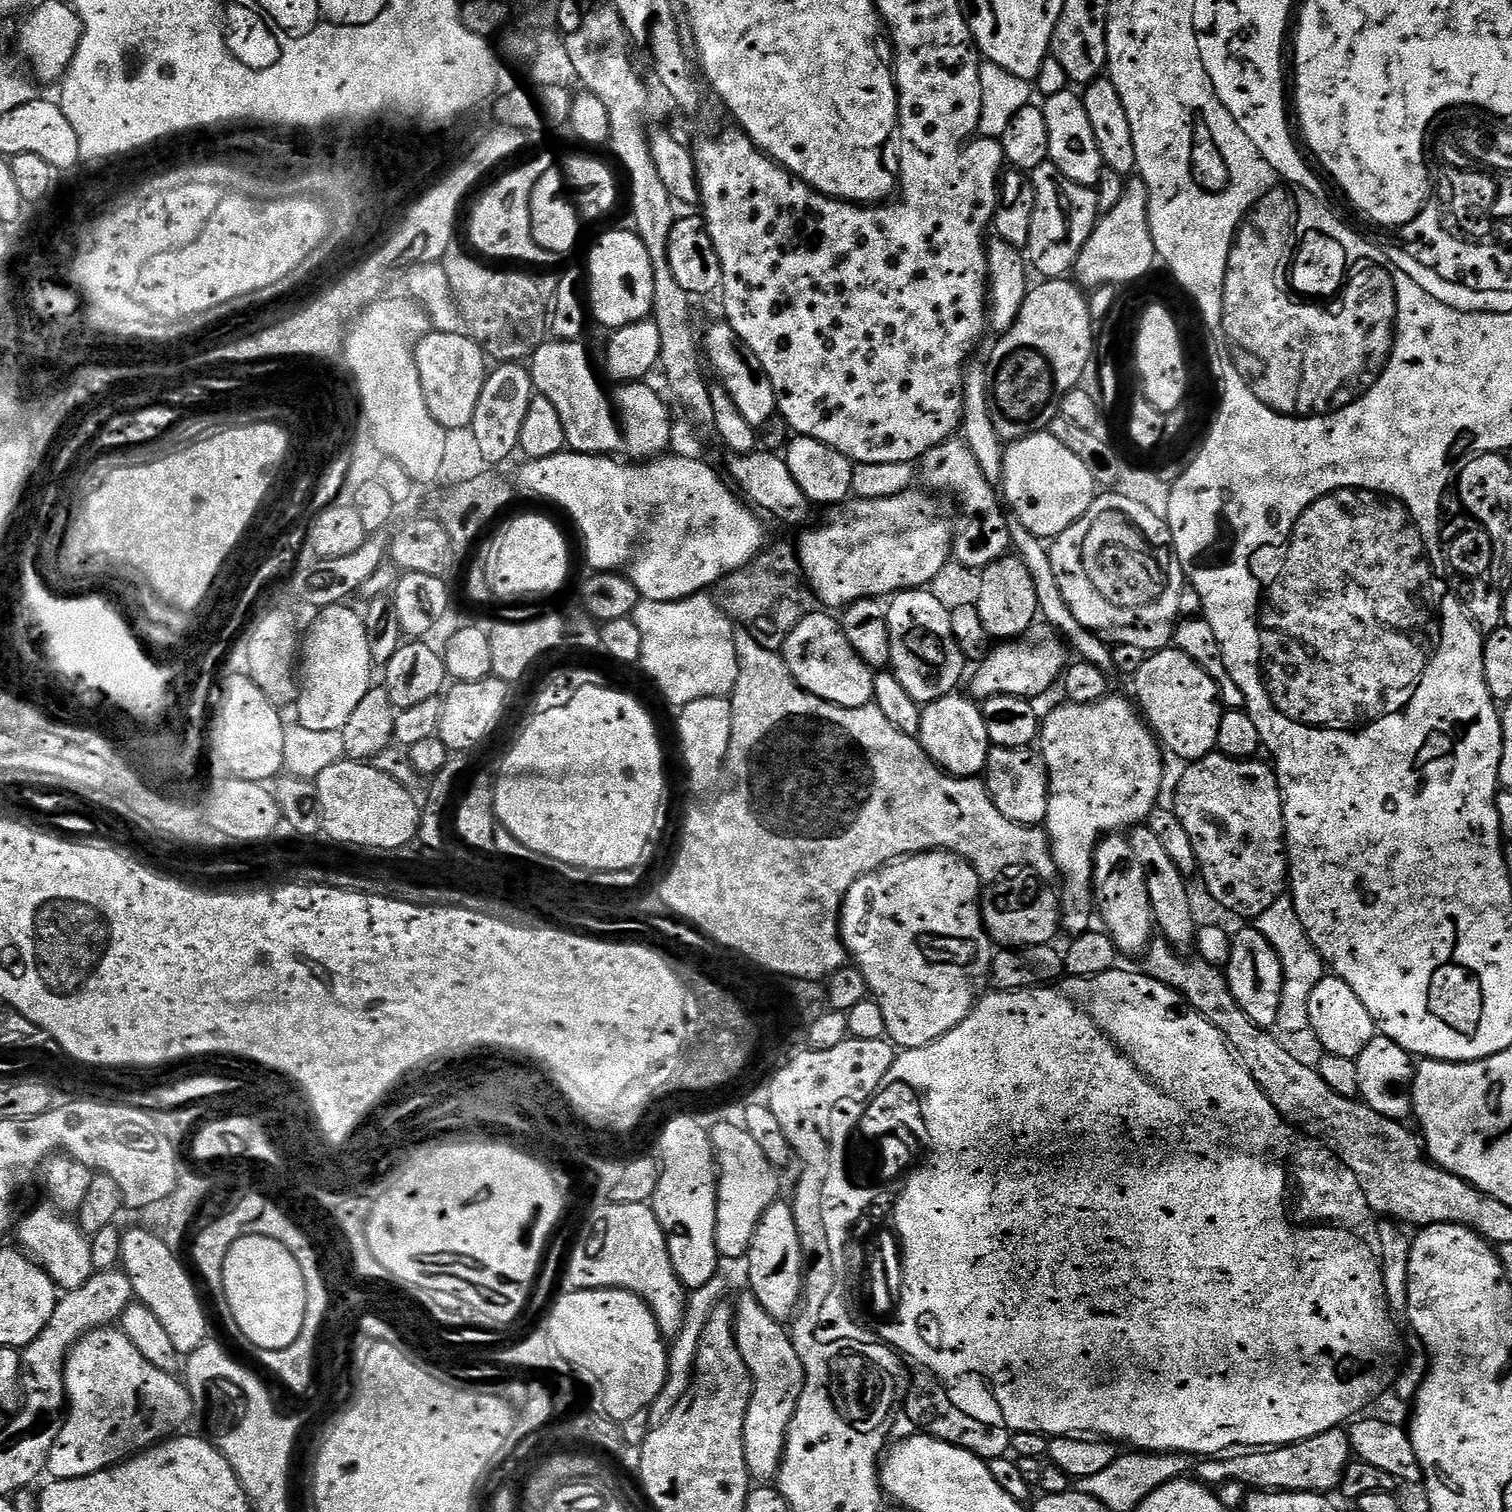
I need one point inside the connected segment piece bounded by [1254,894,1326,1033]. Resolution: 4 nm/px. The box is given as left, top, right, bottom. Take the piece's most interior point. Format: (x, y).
(1303, 967)

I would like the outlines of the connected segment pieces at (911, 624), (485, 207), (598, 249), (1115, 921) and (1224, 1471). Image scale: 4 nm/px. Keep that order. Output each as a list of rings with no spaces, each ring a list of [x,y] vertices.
[[[901,590],[888,604],[890,668],[896,673],[898,682],[902,682],[906,694],[921,706],[953,695],[966,665],[966,657],[954,638],[954,630],[950,630],[949,605],[944,605],[935,591],[928,591],[932,590]]]
[[[544,152],[533,160],[517,166],[513,172],[500,176],[480,196],[480,201],[472,208],[468,216],[468,240],[477,248],[481,257],[493,256],[496,260],[521,260],[524,264],[548,264],[554,260],[554,254],[532,237],[532,191],[538,186],[538,178],[546,170],[556,167],[558,157],[552,152]]]
[[[635,231],[608,232],[596,240],[588,252],[588,307],[593,321],[607,330],[625,328],[652,316],[654,302],[654,266],[646,246]]]
[[[1108,834],[1101,839],[1092,867],[1092,886],[1099,919],[1104,919],[1103,931],[1121,953],[1143,953],[1154,939],[1154,921],[1150,894],[1146,890],[1146,870],[1138,854],[1134,854],[1127,835]]]
[[[1338,1427],[1326,1430],[1326,1434],[1306,1438],[1297,1444],[1281,1444],[1267,1450],[1240,1450],[1223,1458],[1204,1458],[1195,1465],[1194,1472],[1209,1486],[1219,1486],[1228,1480],[1237,1480],[1252,1490],[1328,1494],[1331,1493],[1331,1488],[1339,1489],[1344,1472],[1353,1460],[1349,1433],[1343,1427]]]

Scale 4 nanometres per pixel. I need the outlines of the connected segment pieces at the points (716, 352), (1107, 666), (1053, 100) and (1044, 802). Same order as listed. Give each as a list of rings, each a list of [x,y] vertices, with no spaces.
[[[726,322],[719,323],[710,325],[708,333],[705,336],[703,333],[702,336],[702,348],[706,353],[707,363],[714,376],[714,371],[716,371],[716,376],[720,379],[717,381],[726,390],[726,394],[730,394],[730,398],[734,398],[734,406],[738,406],[742,418],[746,418],[746,422],[750,422],[752,428],[763,429],[763,424],[771,416],[777,415],[774,386],[770,386],[770,378],[766,374],[766,370],[762,370],[762,362],[758,362],[758,358],[754,358],[750,346],[746,346],[746,342],[742,342],[742,338],[738,338],[738,330],[734,330],[734,326],[730,326]]]
[[[1009,511],[1007,518],[1008,529],[1012,535],[1012,548],[1015,555],[1019,556],[1020,561],[1026,566],[1026,570],[1030,570],[1030,578],[1034,582],[1034,594],[1038,594],[1039,615],[1042,617],[1043,623],[1056,629],[1064,637],[1069,649],[1079,659],[1098,666],[1098,670],[1103,672],[1115,673],[1116,667],[1112,661],[1112,648],[1109,641],[1102,636],[1097,636],[1086,626],[1082,626],[1082,622],[1078,622],[1078,618],[1074,618],[1070,606],[1066,606],[1066,598],[1062,598],[1062,589],[1058,586],[1058,578],[1054,575],[1054,566],[1050,563],[1049,545],[1034,534],[1030,534],[1026,530],[1026,526],[1022,526],[1022,518],[1018,518],[1016,512]]]
[[[1065,90],[1047,97],[1043,101],[1042,107],[1046,118],[1046,130],[1050,134],[1049,161],[1056,164],[1058,170],[1062,170],[1062,174],[1066,174],[1066,178],[1070,178],[1070,182],[1078,182],[1082,186],[1095,189],[1099,182],[1099,175],[1102,174],[1105,166],[1102,154],[1098,150],[1098,142],[1094,138],[1094,126],[1090,126],[1090,117],[1086,115],[1086,106],[1083,99],[1077,93],[1075,96],[1072,90]]]
[[[1035,747],[988,749],[988,765],[982,779],[999,812],[1010,822],[1043,825],[1048,818],[1048,767]]]

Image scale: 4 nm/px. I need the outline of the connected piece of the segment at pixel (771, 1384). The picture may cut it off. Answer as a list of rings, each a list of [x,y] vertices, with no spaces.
[[[751,1294],[735,1301],[736,1341],[742,1358],[752,1371],[752,1397],[746,1410],[744,1453],[748,1475],[756,1482],[772,1482],[780,1475],[788,1427],[796,1413],[798,1398],[804,1389],[804,1367],[794,1350],[789,1329],[762,1308],[762,1302]]]

